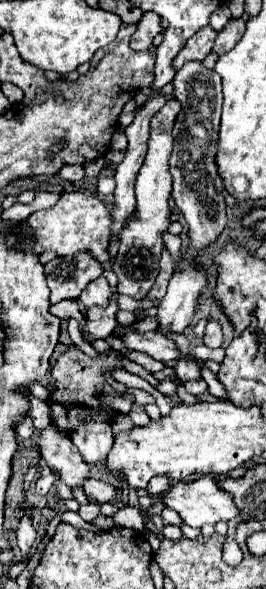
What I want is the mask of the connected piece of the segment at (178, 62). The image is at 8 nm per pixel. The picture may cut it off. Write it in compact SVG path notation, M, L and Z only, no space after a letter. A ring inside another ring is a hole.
M205 26L201 28L199 32L195 32L187 42L185 46L181 48L181 52L175 56L173 60L173 66L175 68L181 68L185 62L189 60L203 60L211 48L213 48L213 42L215 42L215 36L217 32L211 28L211 26Z

